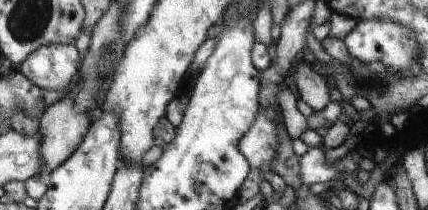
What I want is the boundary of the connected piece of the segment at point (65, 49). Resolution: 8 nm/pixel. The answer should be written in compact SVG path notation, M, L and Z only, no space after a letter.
M50 43L31 51L17 71L39 89L67 92L67 86L80 68L79 54L74 44Z

